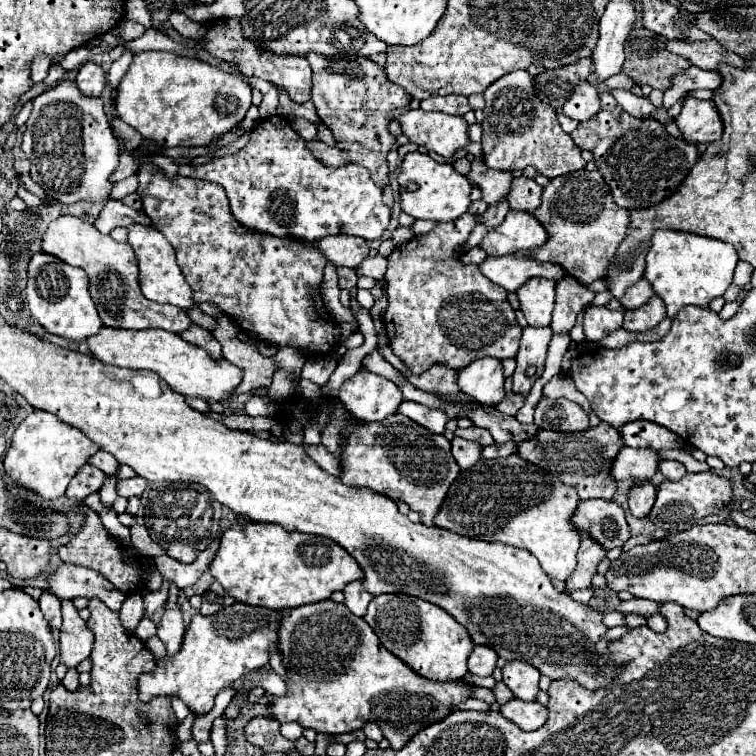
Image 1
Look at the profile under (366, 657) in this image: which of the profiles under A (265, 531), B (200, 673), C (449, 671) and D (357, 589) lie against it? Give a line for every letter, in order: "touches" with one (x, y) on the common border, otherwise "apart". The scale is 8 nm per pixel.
A: touches (305, 604)
B: touches (278, 629)
C: touches (402, 660)
D: touches (352, 612)

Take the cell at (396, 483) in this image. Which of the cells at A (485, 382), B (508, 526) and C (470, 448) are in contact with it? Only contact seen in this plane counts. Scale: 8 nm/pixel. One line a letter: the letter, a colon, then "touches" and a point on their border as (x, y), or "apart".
A: apart
B: touches (444, 498)
C: touches (454, 457)

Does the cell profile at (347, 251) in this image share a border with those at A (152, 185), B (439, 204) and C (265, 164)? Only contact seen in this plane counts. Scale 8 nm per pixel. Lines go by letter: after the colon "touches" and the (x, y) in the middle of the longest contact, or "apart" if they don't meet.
A: touches (317, 251)
B: apart
C: touches (338, 235)

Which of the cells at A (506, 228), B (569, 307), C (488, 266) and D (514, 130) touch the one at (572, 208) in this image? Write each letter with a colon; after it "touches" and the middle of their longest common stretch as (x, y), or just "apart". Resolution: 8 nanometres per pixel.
A: touches (543, 227)
B: touches (576, 278)
C: touches (545, 261)
D: touches (567, 172)

